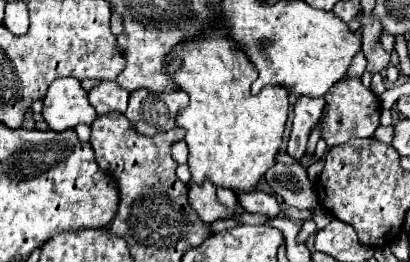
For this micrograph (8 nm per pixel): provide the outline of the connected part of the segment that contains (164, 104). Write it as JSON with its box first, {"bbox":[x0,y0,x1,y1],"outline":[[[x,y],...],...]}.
{"bbox":[124,88,188,134],"outline":[[[140,88],[130,94],[124,116],[140,134],[158,134],[176,126],[176,112],[188,104],[188,94],[182,90],[154,94]]]}

